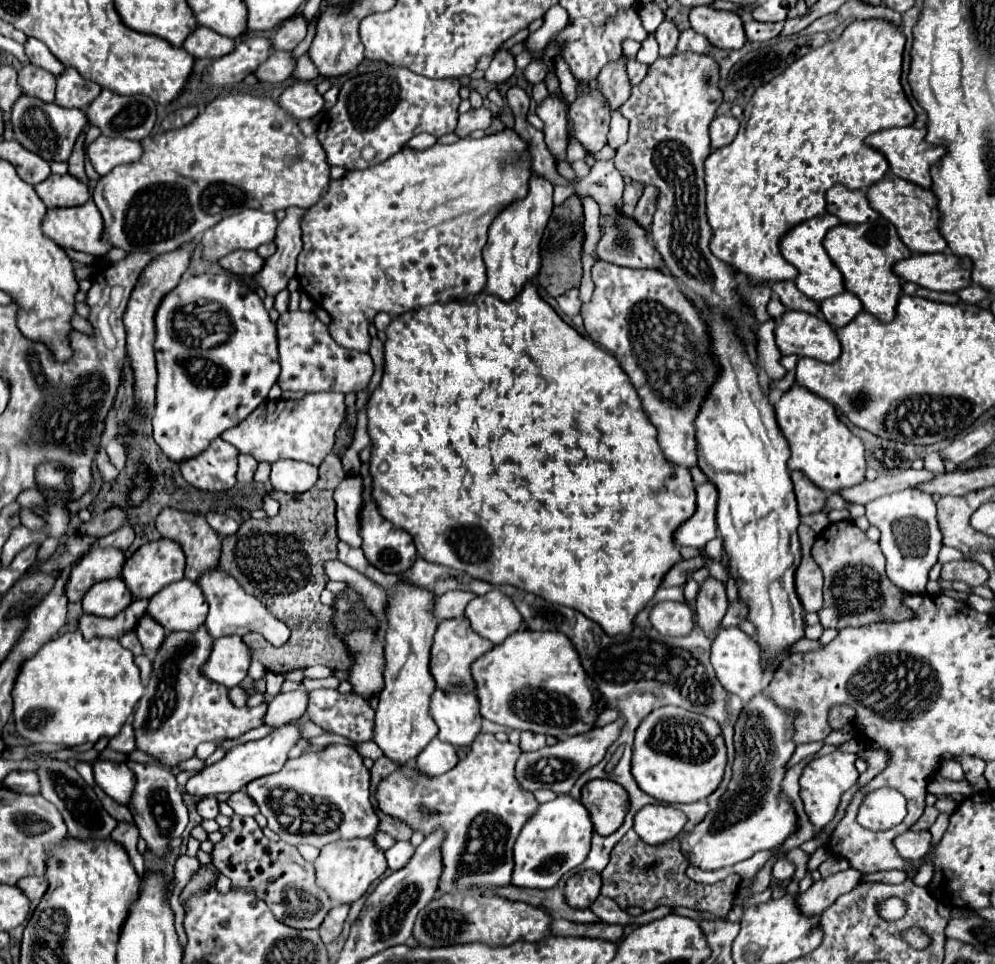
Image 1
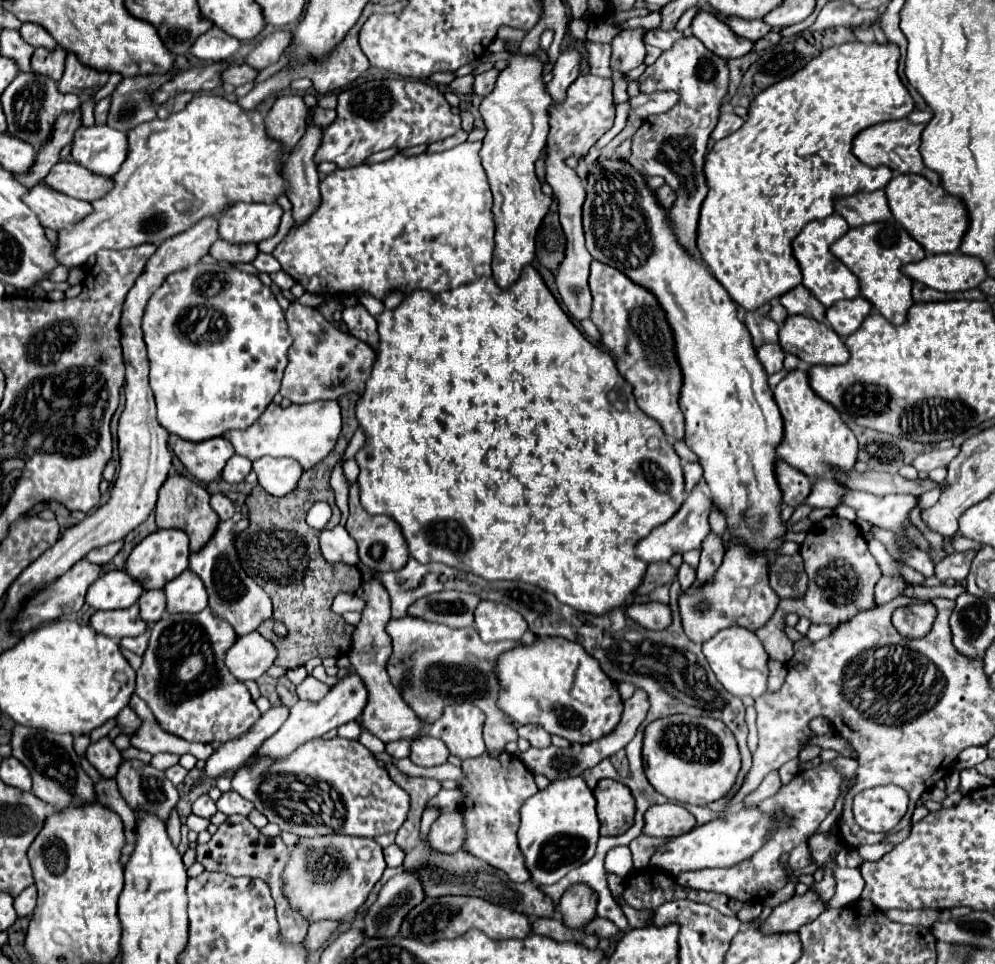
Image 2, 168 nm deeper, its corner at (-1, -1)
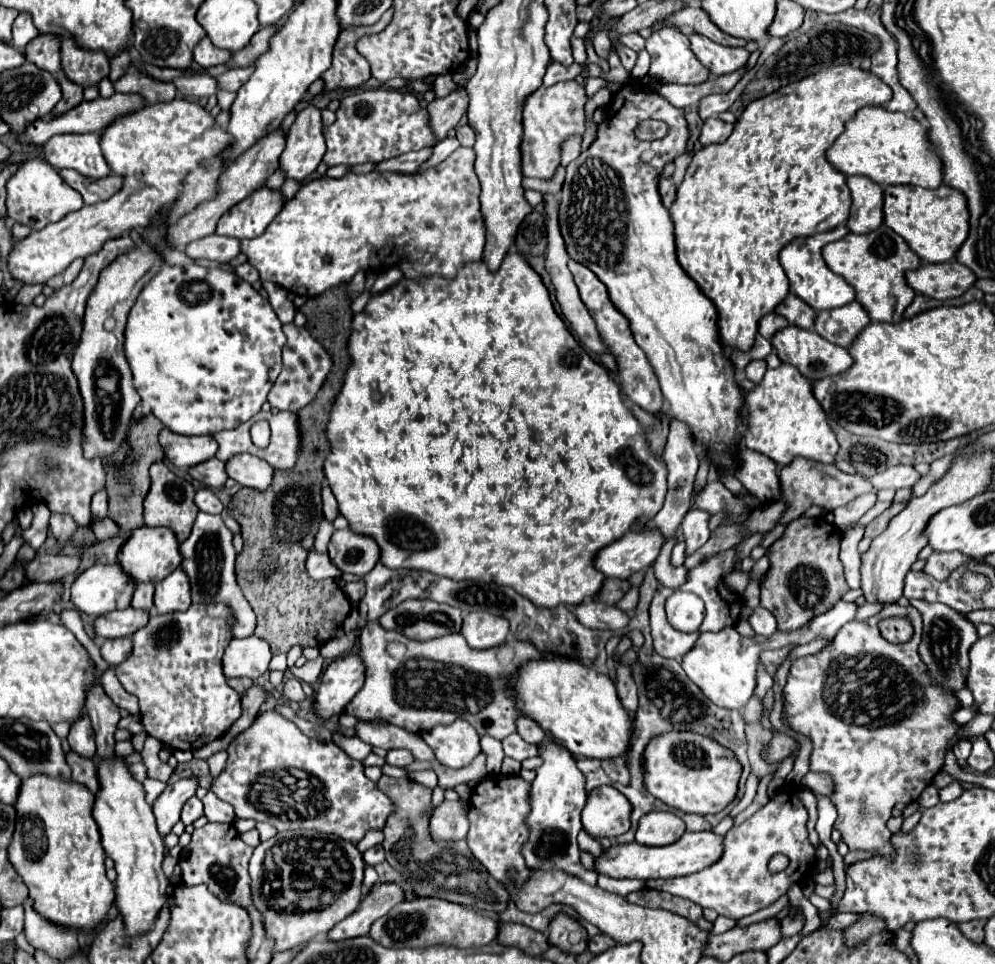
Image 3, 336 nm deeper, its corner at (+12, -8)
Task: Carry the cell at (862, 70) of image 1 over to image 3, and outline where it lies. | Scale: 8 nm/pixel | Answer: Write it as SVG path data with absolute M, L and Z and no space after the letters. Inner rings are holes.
M835 65L835 67L827 67L821 69L819 73L791 83L783 89L777 89L775 93L769 93L767 97L761 97L759 101L753 101L745 107L743 115L737 119L735 129L731 133L731 137L721 143L721 145L709 145L703 147L701 151L697 151L687 167L685 179L677 191L677 201L671 205L671 219L675 225L675 245L677 245L677 259L681 263L681 267L685 269L685 273L701 287L701 291L715 303L717 313L719 313L719 335L721 335L721 343L725 347L739 347L741 351L751 349L755 333L757 333L757 323L763 315L771 313L789 293L789 279L779 263L779 251L793 239L797 237L807 237L807 235L815 235L815 233L823 233L829 229L835 229L837 225L845 223L849 217L849 207L851 207L851 193L847 189L847 177L843 173L839 173L835 167L831 167L831 163L825 157L825 151L835 143L835 139L843 133L843 125L845 121L849 121L861 107L879 107L885 105L891 99L891 89L879 79L875 77L871 71L863 71L859 67L853 65Z

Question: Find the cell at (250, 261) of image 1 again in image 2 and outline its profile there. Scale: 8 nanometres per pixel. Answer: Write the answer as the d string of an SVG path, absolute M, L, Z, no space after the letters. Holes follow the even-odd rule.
M218 238L210 246L210 254L216 260L222 260L222 262L252 262L258 254L258 248L252 242L248 242L248 244L230 244L230 242Z

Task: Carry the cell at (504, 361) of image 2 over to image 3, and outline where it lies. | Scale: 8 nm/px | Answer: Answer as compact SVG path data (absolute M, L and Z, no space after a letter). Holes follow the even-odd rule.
M515 249L507 253L495 275L479 261L465 265L451 281L439 277L425 277L421 281L401 279L395 287L371 297L365 309L353 317L349 353L353 363L327 423L331 453L325 459L325 477L339 503L339 513L349 521L349 527L355 533L373 537L381 547L381 563L391 569L425 569L455 581L495 581L497 585L513 587L519 595L545 609L559 605L575 607L585 599L595 599L595 593L603 587L605 575L595 569L597 553L621 539L635 523L643 525L651 521L663 507L667 493L667 469L663 459L649 449L645 429L627 409L619 385L609 371L593 361L575 341L563 319L555 313L541 277ZM571 549L581 551L575 561L571 559ZM549 557L555 557L555 565L547 571L545 563Z

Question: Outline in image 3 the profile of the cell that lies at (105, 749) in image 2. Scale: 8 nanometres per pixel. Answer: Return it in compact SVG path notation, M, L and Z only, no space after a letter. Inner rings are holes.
M81 717L77 723L71 725L69 737L67 737L71 749L75 753L83 753L83 757L95 757L95 731L91 729L89 717Z

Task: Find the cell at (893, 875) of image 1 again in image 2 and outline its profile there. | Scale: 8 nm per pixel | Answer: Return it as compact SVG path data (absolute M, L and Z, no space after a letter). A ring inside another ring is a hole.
M834 862L829 863L828 867L832 868L834 880L836 880L836 894L832 896L832 900L828 900L826 908L842 908L842 906L848 906L850 902L856 902L864 888L860 869L840 868Z

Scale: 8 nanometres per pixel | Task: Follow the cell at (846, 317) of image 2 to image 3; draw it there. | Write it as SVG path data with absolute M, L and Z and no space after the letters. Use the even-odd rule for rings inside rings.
M849 303L837 309L827 309L827 311L819 311L817 319L815 319L815 331L839 345L839 347L849 347L851 341L857 337L857 333L869 323L869 315L867 311L857 303Z

